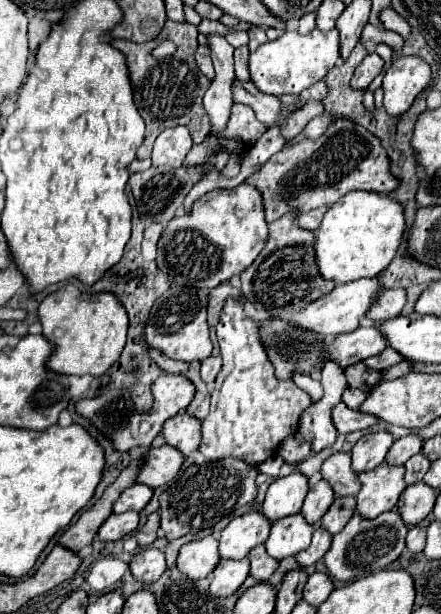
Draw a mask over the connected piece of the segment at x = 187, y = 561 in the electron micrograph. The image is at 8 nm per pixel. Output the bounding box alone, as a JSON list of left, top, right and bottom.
[176,535,218,579]

